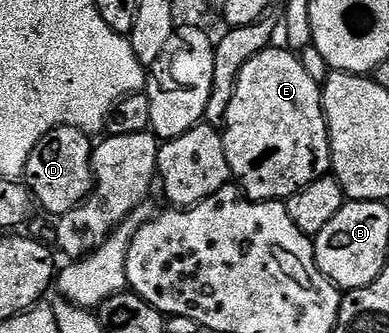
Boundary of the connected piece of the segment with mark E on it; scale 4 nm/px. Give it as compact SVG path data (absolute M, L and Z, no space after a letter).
M286 47L261 50L241 71L233 99L222 126L225 159L229 159L234 184L252 201L283 201L301 187L332 172L331 140L327 134L327 117L323 113L323 90L320 82L309 76L302 60Z

